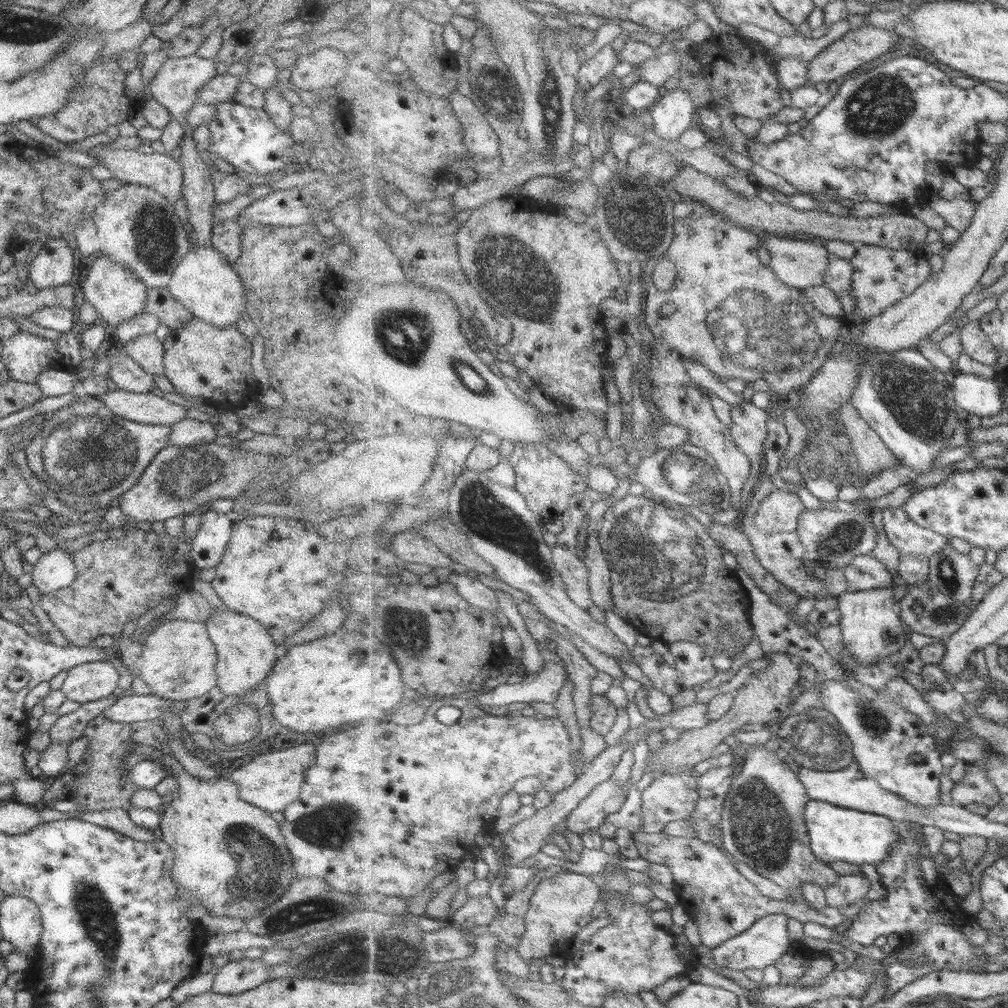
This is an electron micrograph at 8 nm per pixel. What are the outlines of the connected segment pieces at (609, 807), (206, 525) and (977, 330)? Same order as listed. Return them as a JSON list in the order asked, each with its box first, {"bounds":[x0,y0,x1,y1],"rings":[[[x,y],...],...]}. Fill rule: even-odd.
[{"bounds":[565,779,626,834],"rings":[[[614,779],[599,785],[569,816],[565,825],[581,834],[600,828],[611,814],[622,811],[624,807],[626,794],[618,785]]]},{"bounds":[191,509,232,568],"rings":[[[203,509],[200,529],[191,544],[192,564],[196,568],[215,568],[231,539],[232,527],[228,513]]]},{"bounds":[959,320,1002,367],"rings":[[[970,320],[959,332],[961,334],[965,350],[970,357],[992,367],[995,367],[996,364],[998,364],[998,360],[1000,360],[1002,354],[995,347],[995,344],[991,341],[989,335],[982,329],[980,321]]]}]

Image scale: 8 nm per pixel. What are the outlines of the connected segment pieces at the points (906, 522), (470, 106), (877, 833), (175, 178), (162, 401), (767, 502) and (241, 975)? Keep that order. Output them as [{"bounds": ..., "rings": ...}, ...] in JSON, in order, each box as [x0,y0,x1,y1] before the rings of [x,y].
[{"bounds":[885,504,950,558],"rings":[[[905,504],[885,509],[885,525],[889,539],[906,554],[931,558],[944,552],[950,543],[950,538],[946,535],[912,520],[906,512]]]},{"bounds":[447,89,501,160],"rings":[[[459,89],[452,91],[447,98],[465,126],[465,143],[472,157],[478,155],[490,160],[501,156],[501,138],[474,99]]]},{"bounds":[805,800,901,868],"rings":[[[811,800],[805,819],[812,839],[813,851],[825,863],[847,862],[852,865],[874,864],[877,868],[890,858],[891,852],[901,843],[896,821],[889,816],[842,808],[830,802]]]},{"bounds":[96,146,183,205],"rings":[[[103,146],[100,149],[100,154],[96,157],[99,164],[110,171],[110,175],[120,183],[152,188],[173,205],[183,198],[183,171],[179,161],[173,159],[170,154],[145,154],[136,151],[136,149],[111,149]]]},{"bounds":[96,389,187,426],"rings":[[[116,389],[96,398],[114,414],[136,423],[172,426],[187,418],[187,409],[152,392],[135,393]]]},{"bounds":[756,486,806,533],"rings":[[[782,486],[764,499],[759,506],[756,522],[769,533],[796,532],[801,528],[801,516],[806,509],[801,495],[784,491]]]},{"bounds":[212,959,270,995],"rings":[[[231,959],[229,963],[217,969],[212,992],[224,995],[242,994],[252,990],[262,982],[270,981],[270,967],[259,959]]]}]

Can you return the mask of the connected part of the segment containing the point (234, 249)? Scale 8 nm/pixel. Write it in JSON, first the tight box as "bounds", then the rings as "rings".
{"bounds":[212,220,242,263],"rings":[[[234,220],[213,222],[212,245],[227,262],[235,263],[242,253],[242,228]]]}

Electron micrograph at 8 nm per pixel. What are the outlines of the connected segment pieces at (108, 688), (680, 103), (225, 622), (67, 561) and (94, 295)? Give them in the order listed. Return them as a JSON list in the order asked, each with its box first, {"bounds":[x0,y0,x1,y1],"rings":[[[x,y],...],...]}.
[{"bounds":[61,662,120,705],"rings":[[[88,662],[68,671],[61,692],[80,705],[106,698],[118,691],[120,673],[109,662]]]},{"bounds":[649,88,700,140],"rings":[[[681,88],[665,91],[649,112],[654,118],[656,132],[666,140],[680,139],[689,128],[700,122],[691,92]]]},{"bounds":[205,608,279,696],"rings":[[[214,608],[205,620],[206,630],[218,654],[216,664],[217,686],[226,696],[246,696],[260,682],[265,682],[279,655],[279,646],[260,622],[239,612]]]},{"bounds":[31,549,76,596],"rings":[[[55,549],[44,553],[33,566],[31,584],[36,586],[42,596],[70,586],[76,573],[72,554],[64,549]]]},{"bounds":[83,255,147,331],"rings":[[[104,255],[94,260],[94,264],[89,264],[87,281],[83,286],[85,300],[98,312],[101,323],[108,331],[111,331],[112,327],[118,328],[122,322],[144,312],[146,291],[147,286],[137,277],[137,274],[134,274],[133,270],[112,262],[108,256]]]}]

